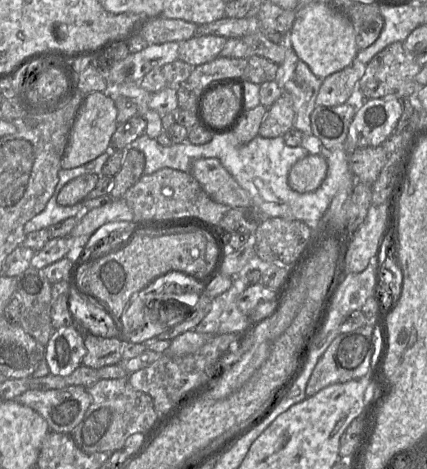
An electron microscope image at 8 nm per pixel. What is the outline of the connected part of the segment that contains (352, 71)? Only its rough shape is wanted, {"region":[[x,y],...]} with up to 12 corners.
{"region":[[356,58],[322,80],[316,106],[352,101],[366,65]]}

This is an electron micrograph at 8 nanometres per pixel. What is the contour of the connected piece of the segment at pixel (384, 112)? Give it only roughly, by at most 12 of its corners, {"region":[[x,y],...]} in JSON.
{"region":[[366,100],[349,127],[348,162],[357,148],[383,145],[402,101]]}

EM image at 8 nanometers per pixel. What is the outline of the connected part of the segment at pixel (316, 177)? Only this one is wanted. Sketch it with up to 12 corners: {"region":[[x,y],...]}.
{"region":[[308,155],[290,170],[298,193],[313,192],[326,178],[322,155]]}

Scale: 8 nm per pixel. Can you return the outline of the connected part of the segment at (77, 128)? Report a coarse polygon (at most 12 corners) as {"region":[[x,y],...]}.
{"region":[[112,92],[85,95],[62,168],[107,151],[117,128]]}

